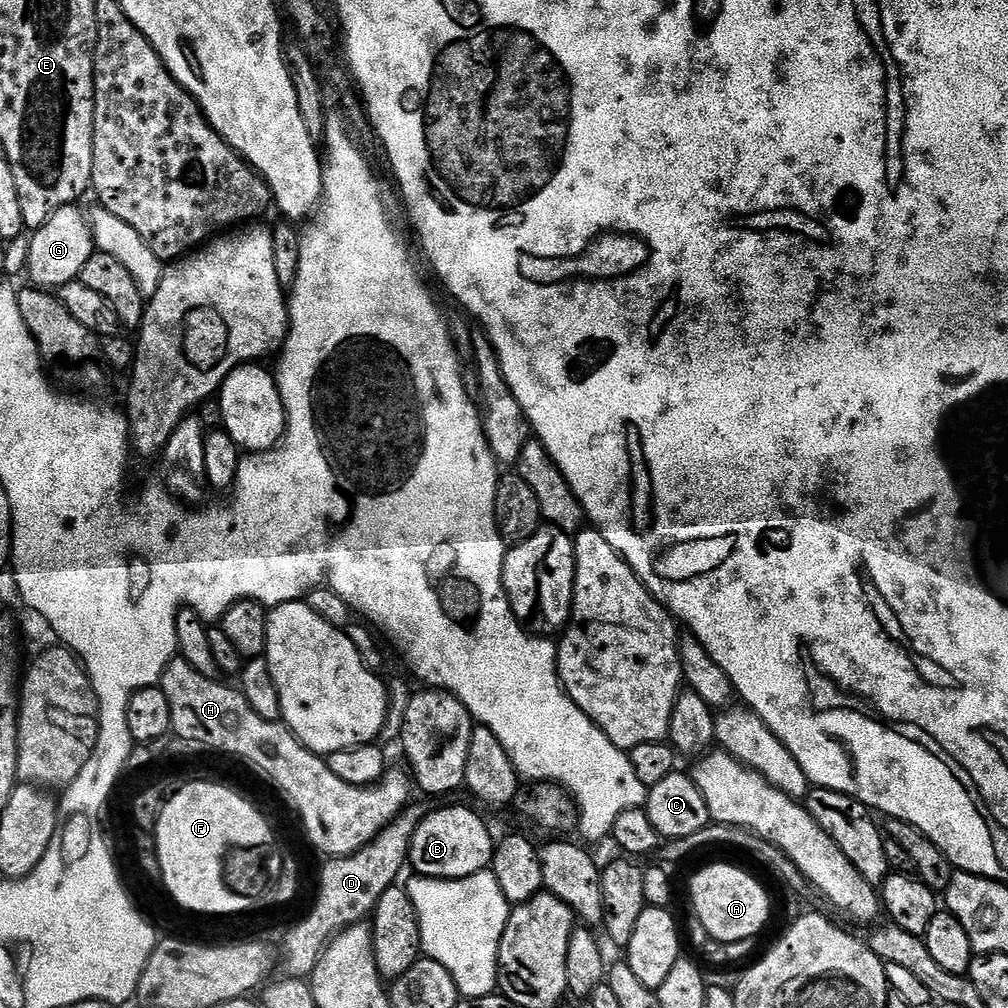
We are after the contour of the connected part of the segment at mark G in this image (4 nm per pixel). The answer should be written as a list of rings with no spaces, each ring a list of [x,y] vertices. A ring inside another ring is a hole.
[[[69,206],[58,210],[49,220],[31,233],[32,241],[28,244],[28,276],[33,285],[45,290],[58,290],[66,282],[78,280],[82,266],[92,257],[94,245],[92,243],[92,225],[89,217],[79,212],[79,207]]]

